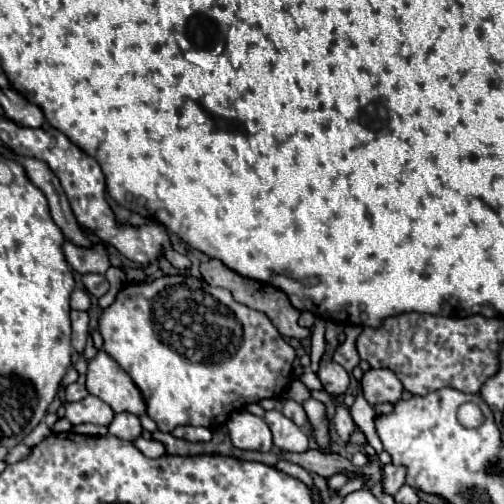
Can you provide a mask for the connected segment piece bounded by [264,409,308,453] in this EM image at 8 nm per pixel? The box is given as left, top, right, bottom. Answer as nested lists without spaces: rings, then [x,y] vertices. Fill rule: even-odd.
[[[272,409],[272,411],[266,411],[264,415],[270,431],[272,431],[272,437],[274,437],[274,445],[280,449],[280,451],[306,451],[308,449],[308,437],[304,435],[304,431],[292,423],[292,419],[284,417],[282,411],[278,409]]]

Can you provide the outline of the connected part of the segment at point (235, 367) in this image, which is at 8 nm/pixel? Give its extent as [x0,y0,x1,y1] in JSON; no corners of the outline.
[98,275,296,433]

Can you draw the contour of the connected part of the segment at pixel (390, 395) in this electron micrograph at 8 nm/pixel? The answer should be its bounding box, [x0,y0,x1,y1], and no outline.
[360,369,402,407]

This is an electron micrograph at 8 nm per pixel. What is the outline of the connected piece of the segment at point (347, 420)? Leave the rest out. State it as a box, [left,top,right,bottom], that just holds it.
[334,403,354,443]

